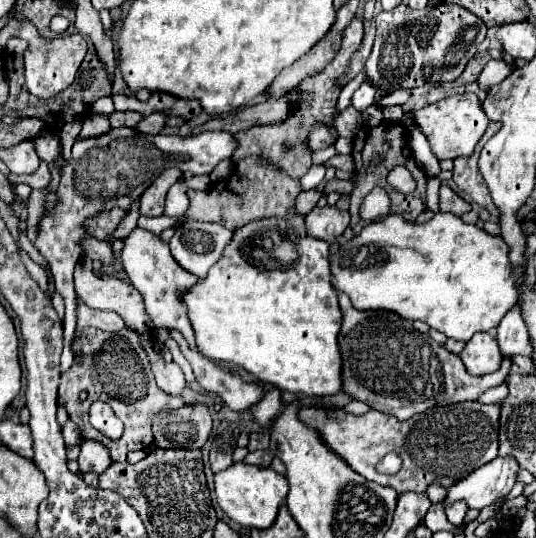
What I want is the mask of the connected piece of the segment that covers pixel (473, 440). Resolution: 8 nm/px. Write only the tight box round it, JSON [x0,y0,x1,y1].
[299,402,499,492]

